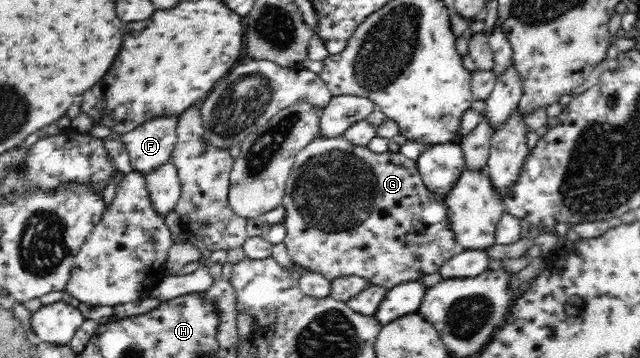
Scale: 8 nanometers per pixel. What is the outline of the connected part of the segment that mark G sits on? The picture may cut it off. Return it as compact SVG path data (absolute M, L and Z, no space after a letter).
M343 135L335 138L317 136L300 153L297 153L295 164L286 182L286 195L282 205L286 210L283 223L287 229L284 244L287 246L289 255L291 255L292 262L300 268L321 274L329 281L341 276L357 276L363 278L370 285L391 290L391 288L401 284L415 282L429 274L438 273L447 260L451 260L453 256L457 256L462 252L462 249L455 242L455 235L451 232L451 227L449 227L449 219L447 219L448 206L445 199L425 187L425 183L423 183L423 179L421 179L421 175L417 170L417 163L414 160L403 156L399 151L374 153L367 147L353 145L353 143L345 141Z

